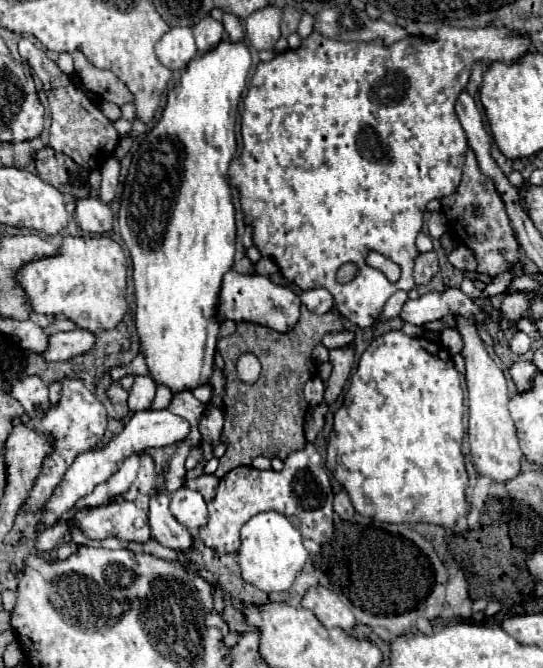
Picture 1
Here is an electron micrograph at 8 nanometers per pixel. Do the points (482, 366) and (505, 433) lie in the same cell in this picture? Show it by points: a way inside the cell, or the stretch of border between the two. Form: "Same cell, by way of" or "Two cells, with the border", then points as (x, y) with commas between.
Same cell, by way of (488, 400)

